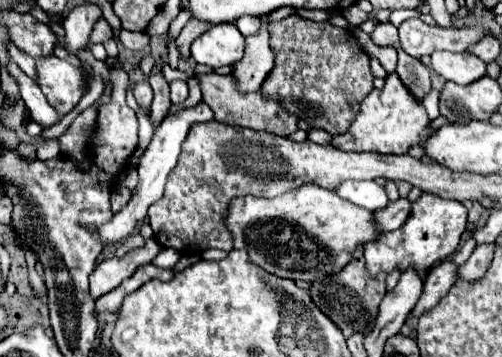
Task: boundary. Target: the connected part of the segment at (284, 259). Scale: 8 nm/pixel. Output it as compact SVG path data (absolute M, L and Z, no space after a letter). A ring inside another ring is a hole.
M304 183L304 187L296 187L272 199L252 197L252 195L238 197L230 203L230 213L226 223L234 235L234 247L246 249L252 263L260 265L272 275L288 277L294 281L316 281L328 277L334 271L342 271L352 261L356 247L364 245L370 239L378 239L382 233L374 225L372 211L364 211L362 207L348 203L346 199L340 199L334 191L316 187L316 183Z

